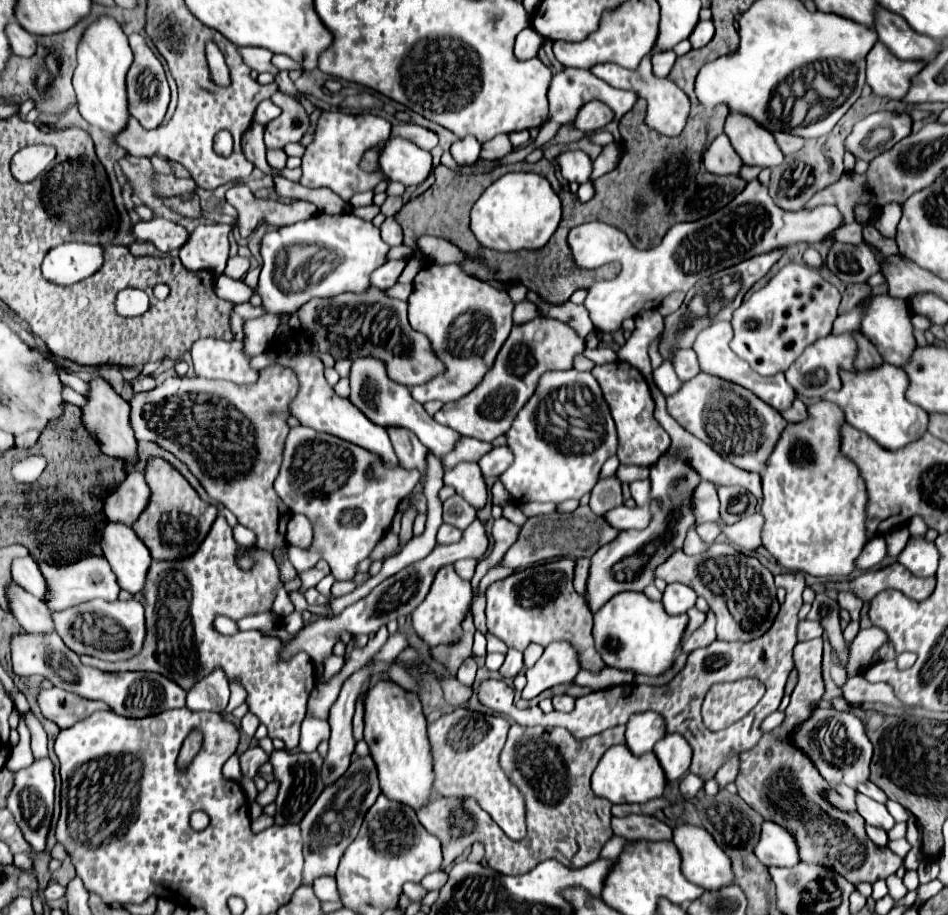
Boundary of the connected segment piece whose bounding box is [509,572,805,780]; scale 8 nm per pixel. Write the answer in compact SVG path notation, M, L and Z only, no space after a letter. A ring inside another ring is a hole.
M801 572L779 574L779 576L775 576L775 584L787 590L787 600L785 600L785 604L781 604L781 612L777 614L777 620L773 622L773 628L769 628L769 632L765 636L761 636L757 640L751 640L749 644L715 640L713 644L709 644L705 648L693 650L689 654L687 666L667 686L637 686L637 684L613 686L613 688L591 692L587 696L577 698L577 708L569 714L557 712L557 710L545 714L545 712L541 712L539 706L533 706L533 708L527 708L527 710L513 708L509 712L509 718L513 718L521 726L545 726L545 728L563 726L577 740L585 740L585 738L601 734L607 728L627 724L629 718L635 712L653 710L653 712L659 712L665 718L667 732L681 734L693 746L695 758L693 758L693 764L691 764L691 772L701 776L703 780L713 778L717 768L725 762L725 758L731 752L745 752L759 742L759 738L763 736L761 722L771 712L775 712L779 708L789 672L795 666L793 648L797 646L797 626L799 626L799 616L797 614L799 614L799 608L803 606L801 594L803 594L803 588L805 588L805 576ZM747 676L757 678L765 684L765 688L767 688L765 698L757 704L757 708L753 708L753 712L745 720L739 720L735 726L731 726L727 730L709 732L709 728L703 724L703 716L701 716L701 706L703 706L705 694L711 690L713 684L735 682L735 680L743 680Z

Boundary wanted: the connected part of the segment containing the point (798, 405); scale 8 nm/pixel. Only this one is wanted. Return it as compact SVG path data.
M795 398L793 406L791 406L791 408L787 408L785 412L781 412L781 416L783 416L787 422L803 420L803 418L805 418L805 404L803 404L799 398Z

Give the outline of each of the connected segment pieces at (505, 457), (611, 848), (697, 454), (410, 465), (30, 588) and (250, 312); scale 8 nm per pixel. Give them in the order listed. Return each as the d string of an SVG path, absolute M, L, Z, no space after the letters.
M501 446L501 448L493 448L491 452L487 452L481 460L479 460L479 468L483 472L485 478L489 476L501 476L509 464L511 464L511 458L513 454L509 454L509 448L507 446Z
M613 835L613 837L605 844L605 846L603 846L599 858L617 858L627 842L629 841L626 838Z
M652 384L650 388L653 400L655 402L654 417L665 429L667 434L669 434L671 438L671 448L681 448L681 452L689 456L689 460L691 460L693 468L697 468L697 472L701 472L701 478L703 478L703 480L709 480L709 482L713 482L715 486L741 486L741 488L749 490L749 492L751 492L751 494L757 498L758 505L756 507L756 511L760 512L763 500L760 475L755 474L755 472L741 470L741 468L731 466L731 464L727 464L725 460L721 460L721 458L719 458L719 456L717 456L713 450L709 450L709 448L707 448L703 442L699 442L698 438L695 438L693 434L687 432L687 430L675 422L675 420L669 415L669 412L667 412L665 396L663 396L657 386Z
M389 428L391 442L395 448L395 454L399 458L399 464L405 470L419 470L421 472L421 486L425 486L425 476L427 476L427 454L429 450L409 432L407 428Z
M25 556L25 558L17 558L13 560L13 580L25 588L29 594L45 600L47 594L49 594L49 586L47 586L47 580L45 576L41 574L37 562L31 558L31 556Z
M249 302L245 304L237 304L235 310L233 310L233 334L235 334L235 340L243 340L243 324L247 320L253 320L253 318L259 318L259 316L265 316L267 310L263 306L259 308L253 308Z

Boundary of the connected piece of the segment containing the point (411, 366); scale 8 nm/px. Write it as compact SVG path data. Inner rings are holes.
M369 288L363 294L347 292L333 298L313 298L297 310L297 316L301 320L301 326L307 326L309 330L313 328L313 342L323 352L329 352L333 358L347 358L347 360L355 360L357 356L377 356L379 360L385 360L389 364L389 376L393 376L395 382L405 384L409 388L417 384L427 384L435 376L447 372L445 364L437 358L435 350L431 348L431 342L421 332L411 328L407 320L407 302L387 298L383 290Z

